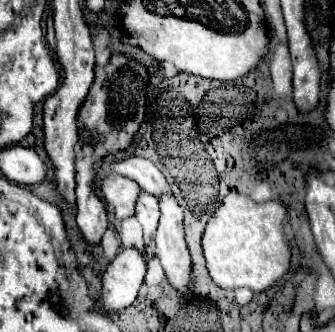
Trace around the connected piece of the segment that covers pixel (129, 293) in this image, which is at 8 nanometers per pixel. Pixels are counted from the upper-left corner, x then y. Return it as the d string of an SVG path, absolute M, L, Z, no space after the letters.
M124 248L104 274L102 302L96 304L96 310L112 314L128 308L138 296L146 268L148 264L136 248Z

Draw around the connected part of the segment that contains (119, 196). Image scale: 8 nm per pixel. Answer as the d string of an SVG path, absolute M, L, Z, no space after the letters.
M110 174L106 180L102 180L102 196L108 204L114 206L116 220L124 220L134 214L136 200L140 196L140 186L134 180L128 180L124 176Z

